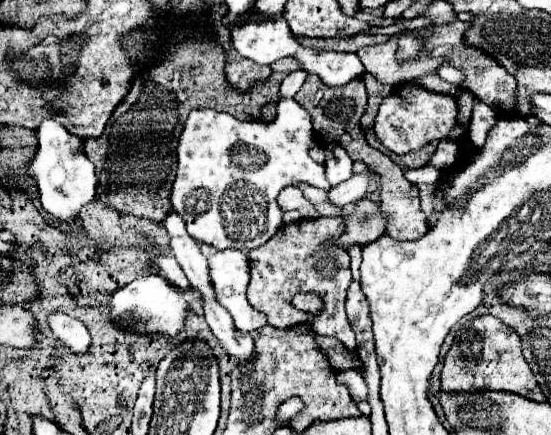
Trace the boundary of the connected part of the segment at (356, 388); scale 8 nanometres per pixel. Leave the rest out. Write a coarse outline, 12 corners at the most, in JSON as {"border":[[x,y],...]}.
{"border":[[356,369],[338,371],[336,379],[346,383],[354,401],[366,401],[366,383]]}

